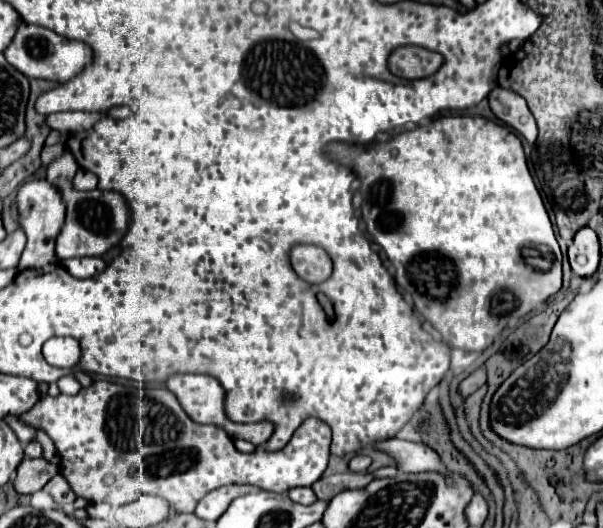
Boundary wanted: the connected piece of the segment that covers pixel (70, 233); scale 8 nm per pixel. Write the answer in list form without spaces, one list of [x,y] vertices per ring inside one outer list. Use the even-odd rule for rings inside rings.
[[[65,153],[63,157],[55,159],[47,167],[47,181],[61,189],[65,207],[67,207],[65,225],[57,237],[57,247],[55,247],[59,261],[73,259],[73,257],[87,257],[87,255],[99,257],[99,255],[107,253],[109,249],[113,249],[121,243],[121,239],[125,237],[125,233],[129,229],[129,221],[131,221],[131,211],[121,193],[101,191],[101,189],[95,189],[89,193],[77,193],[71,187],[73,175],[75,175],[75,159],[71,153]]]

